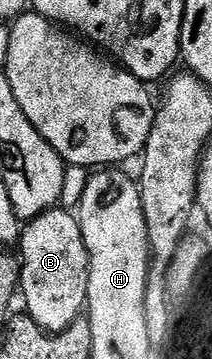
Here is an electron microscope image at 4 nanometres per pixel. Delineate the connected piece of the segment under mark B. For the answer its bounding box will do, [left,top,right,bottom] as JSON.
[18,207,89,334]

